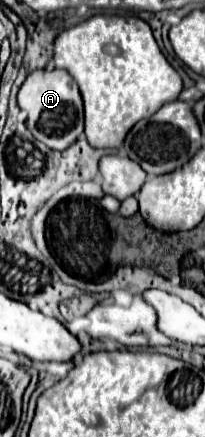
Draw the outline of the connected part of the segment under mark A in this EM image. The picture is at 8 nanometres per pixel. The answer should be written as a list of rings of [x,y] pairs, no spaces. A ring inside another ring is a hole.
[[[34,69],[32,73],[28,73],[26,81],[18,89],[16,101],[18,107],[26,111],[26,123],[30,133],[50,149],[68,149],[84,131],[82,95],[72,75],[68,75],[68,71],[64,69]]]

